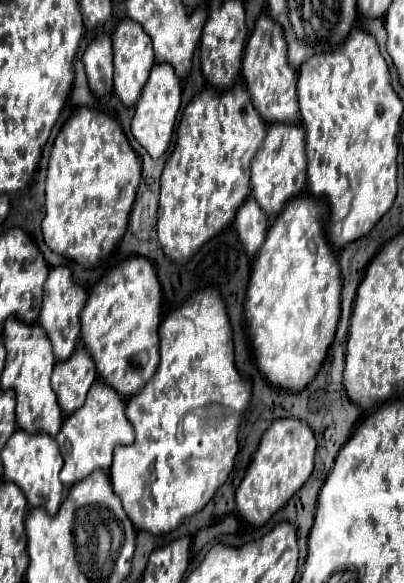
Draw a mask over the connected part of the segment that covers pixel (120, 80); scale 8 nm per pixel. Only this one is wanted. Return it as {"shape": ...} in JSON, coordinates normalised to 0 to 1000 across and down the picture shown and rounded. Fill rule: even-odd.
{"shape":[[[304,33],[280,57],[280,111],[285,111],[285,163],[300,170],[309,184],[334,184],[349,156],[369,136],[369,122],[384,111],[379,77],[369,60],[354,53],[344,39],[324,33]]]}

